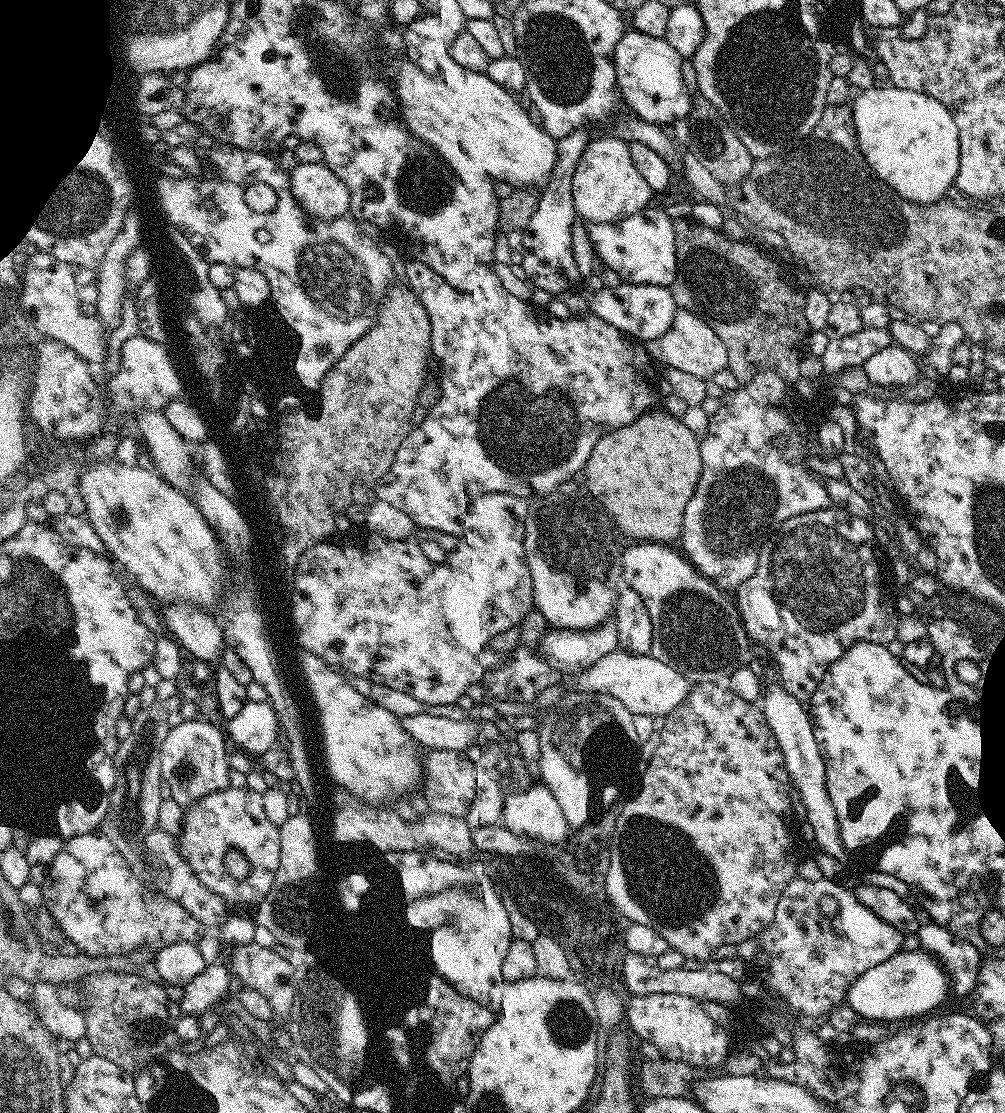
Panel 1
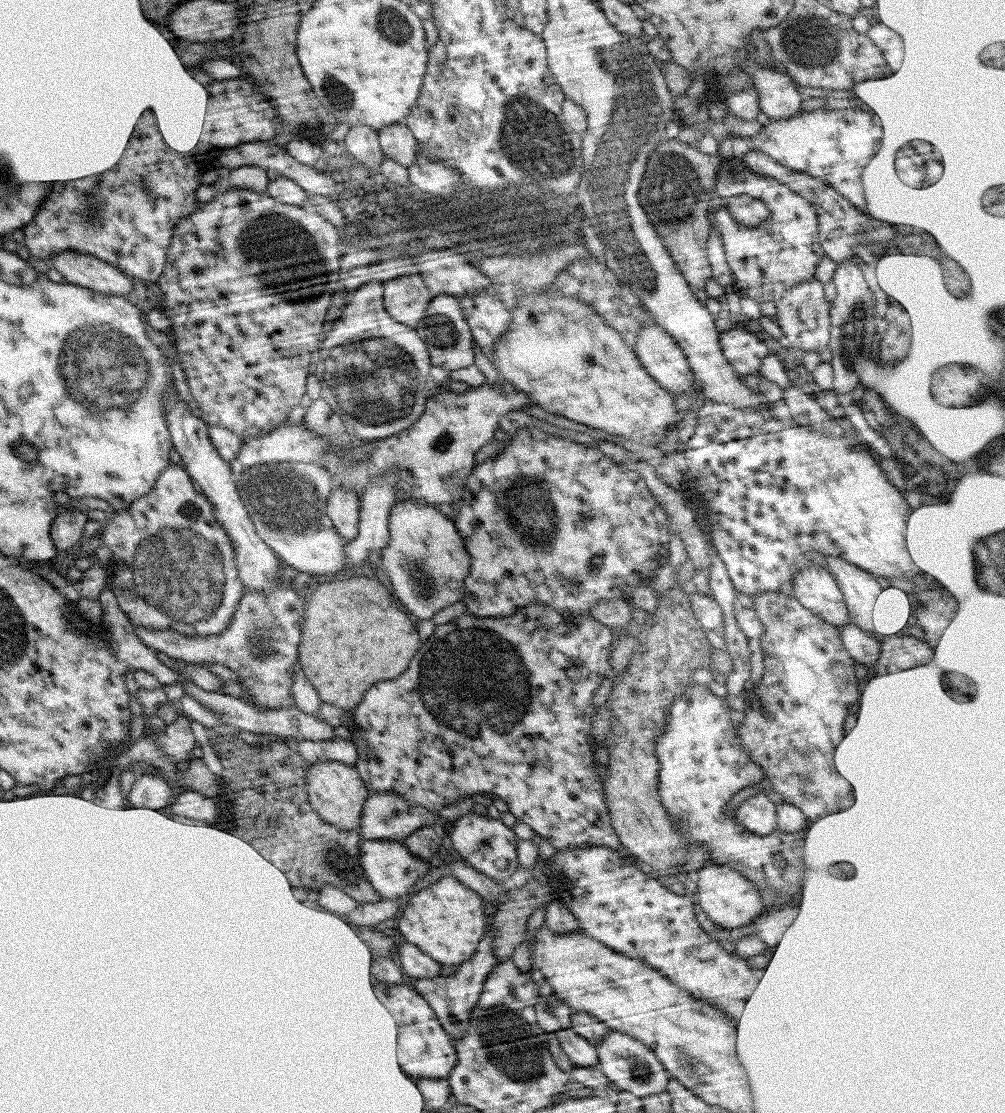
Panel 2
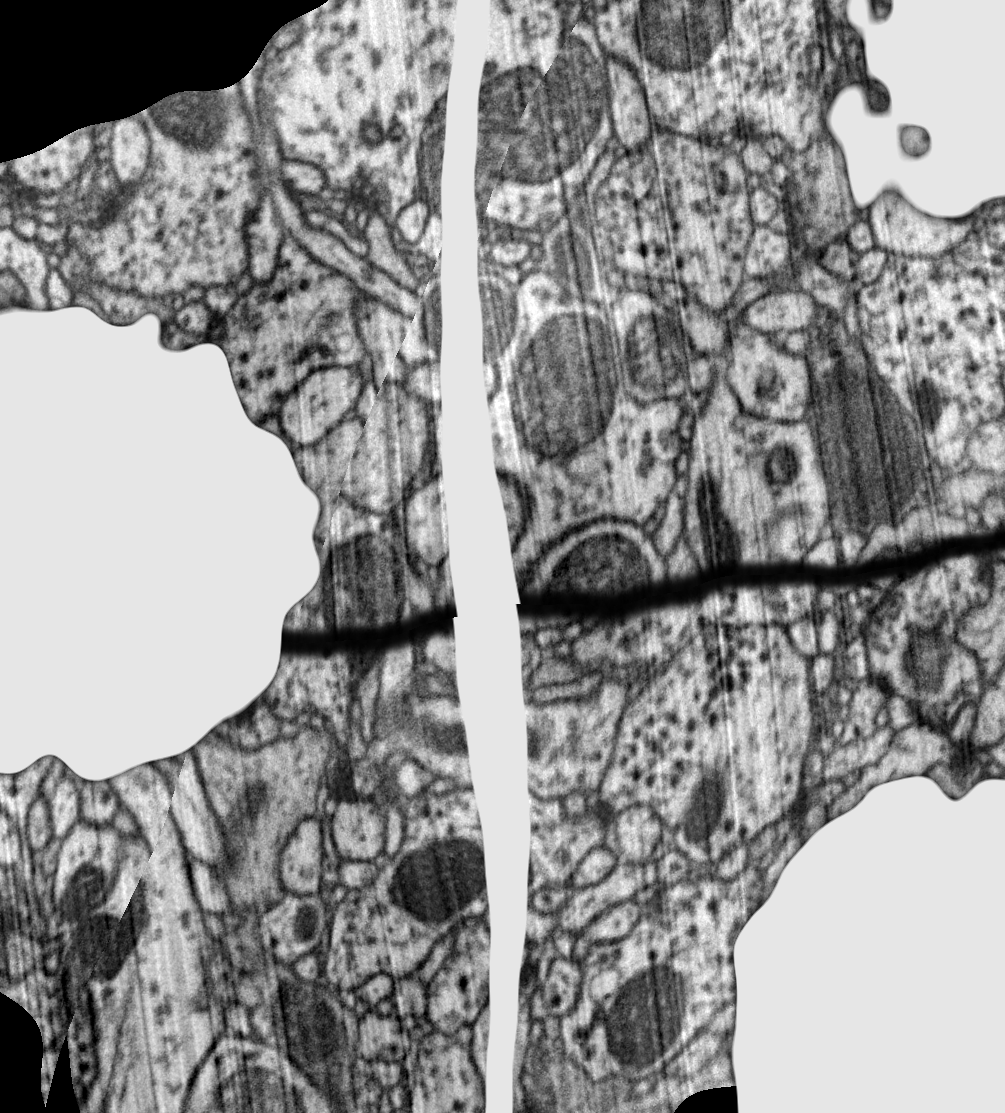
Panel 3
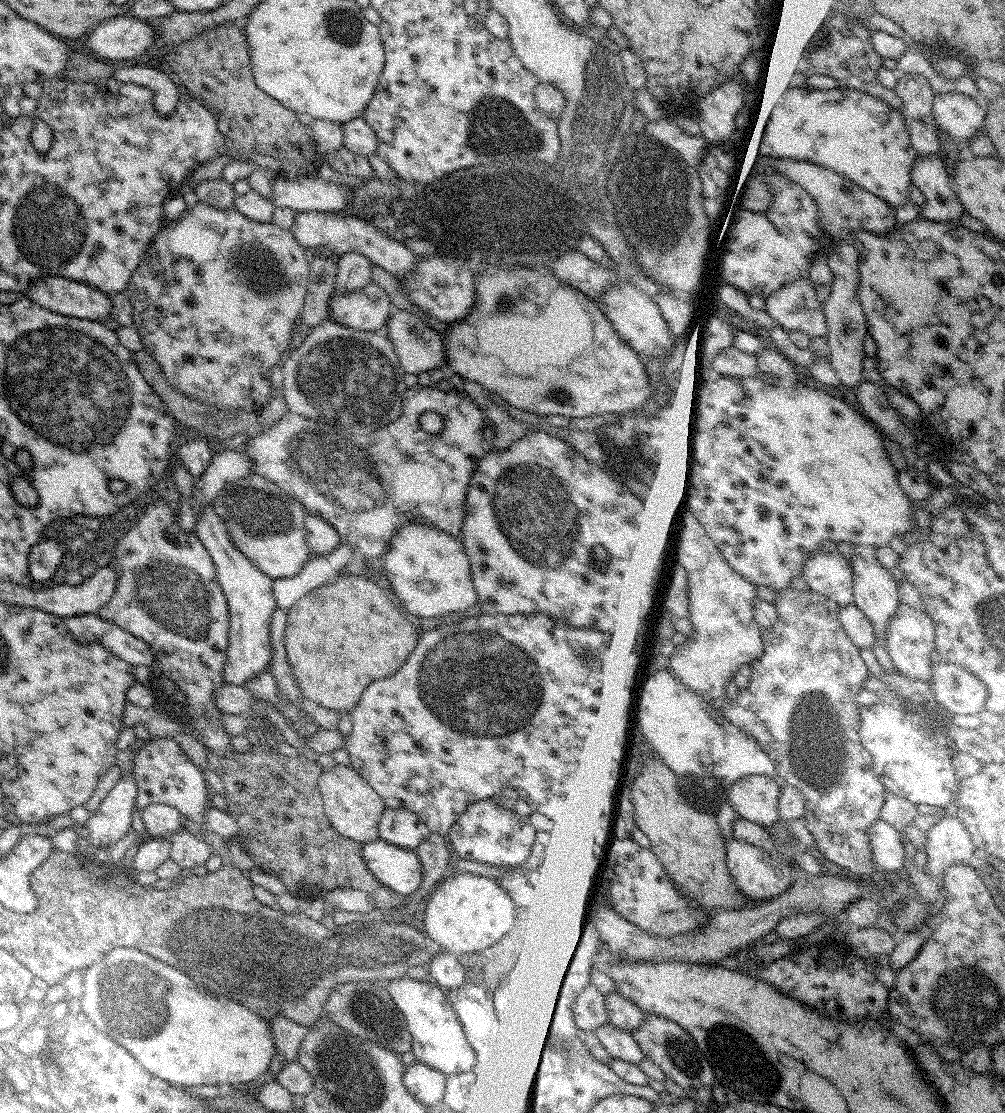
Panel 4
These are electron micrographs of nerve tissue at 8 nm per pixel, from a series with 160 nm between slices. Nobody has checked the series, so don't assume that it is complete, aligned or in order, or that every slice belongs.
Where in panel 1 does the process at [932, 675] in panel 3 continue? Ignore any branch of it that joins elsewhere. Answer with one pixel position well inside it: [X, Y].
[232, 818]

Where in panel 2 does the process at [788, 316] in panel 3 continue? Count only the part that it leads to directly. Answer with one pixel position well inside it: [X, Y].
[374, 372]

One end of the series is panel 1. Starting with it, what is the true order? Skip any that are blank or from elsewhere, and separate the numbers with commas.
1, 2, 4, 3

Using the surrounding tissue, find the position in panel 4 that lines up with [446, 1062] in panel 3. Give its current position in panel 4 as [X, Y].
[982, 805]

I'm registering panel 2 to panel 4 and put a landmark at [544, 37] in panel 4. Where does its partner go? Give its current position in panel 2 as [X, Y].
[582, 43]

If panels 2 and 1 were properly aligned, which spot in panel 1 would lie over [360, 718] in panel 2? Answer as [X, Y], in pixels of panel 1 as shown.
[655, 407]

